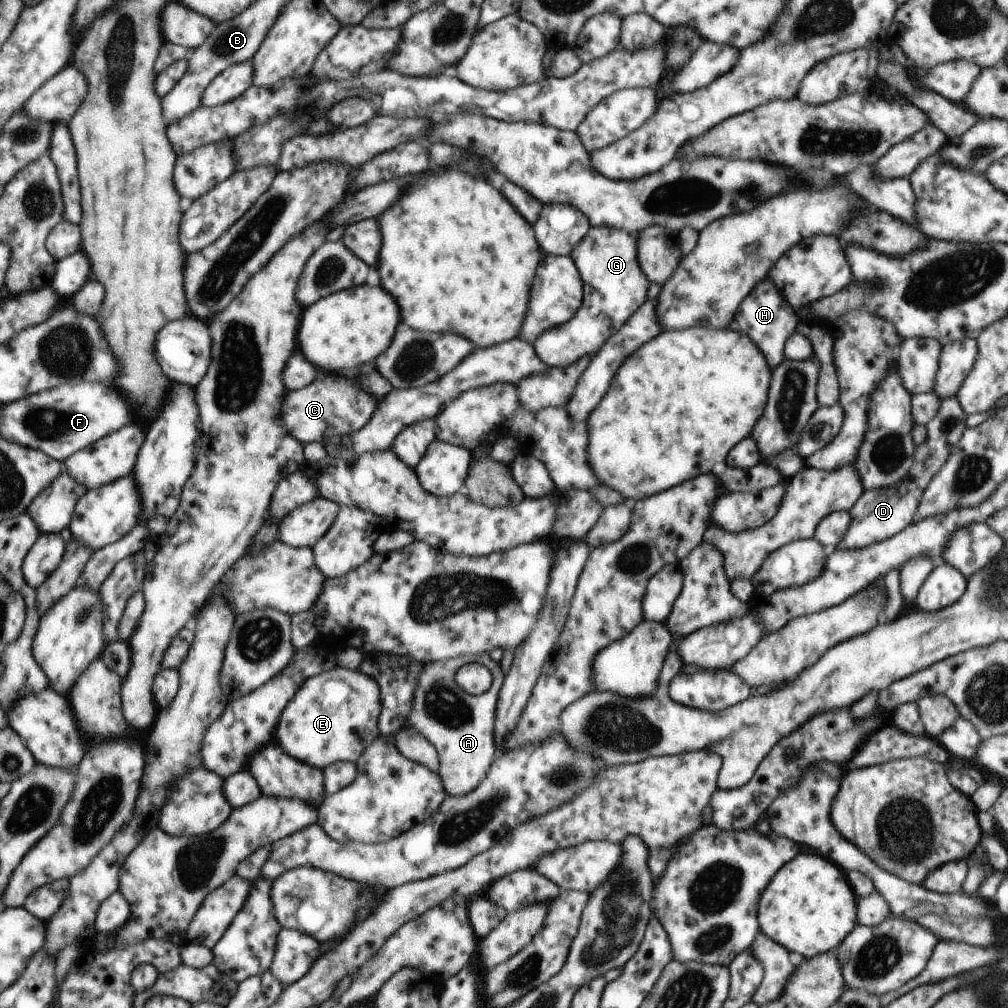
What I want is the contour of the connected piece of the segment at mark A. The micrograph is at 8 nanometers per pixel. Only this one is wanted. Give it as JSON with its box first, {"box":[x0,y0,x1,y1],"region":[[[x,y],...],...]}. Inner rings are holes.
{"box":[402,653,503,797],"region":[[[489,653],[456,656],[447,661],[425,663],[418,675],[412,708],[402,730],[415,730],[434,745],[439,756],[437,773],[442,779],[445,791],[452,797],[474,790],[483,781],[490,765],[499,754],[494,742],[494,721],[503,678],[501,664],[495,662]],[[469,663],[483,664],[492,673],[492,684],[484,694],[465,693],[455,682],[456,670]]]}

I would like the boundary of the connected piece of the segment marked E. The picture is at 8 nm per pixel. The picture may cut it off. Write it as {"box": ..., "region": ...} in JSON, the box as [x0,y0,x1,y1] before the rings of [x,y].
{"box":[274,666,381,770],"region":[[[336,666],[301,684],[292,700],[281,712],[274,732],[274,741],[288,756],[317,769],[324,770],[328,765],[338,761],[356,763],[364,749],[367,749],[381,734],[378,728],[381,706],[378,683],[371,676],[365,675],[360,670],[353,671]]]}

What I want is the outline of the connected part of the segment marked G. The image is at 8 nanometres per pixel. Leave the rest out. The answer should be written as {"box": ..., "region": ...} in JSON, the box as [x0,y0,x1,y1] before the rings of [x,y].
{"box":[532,227,650,367],"region":[[[590,227],[586,236],[575,246],[571,257],[580,273],[583,282],[583,301],[575,317],[567,323],[544,332],[532,346],[538,358],[547,367],[565,367],[581,356],[598,352],[606,340],[610,338],[629,316],[632,316],[647,300],[647,290],[650,282],[640,268],[637,245],[639,244],[638,231],[625,231],[616,227]]]}

